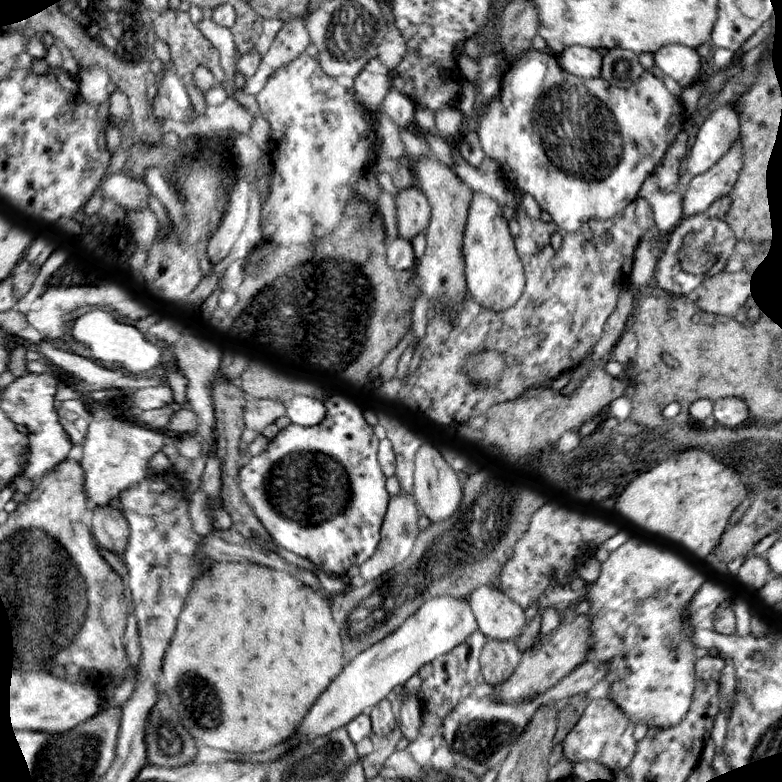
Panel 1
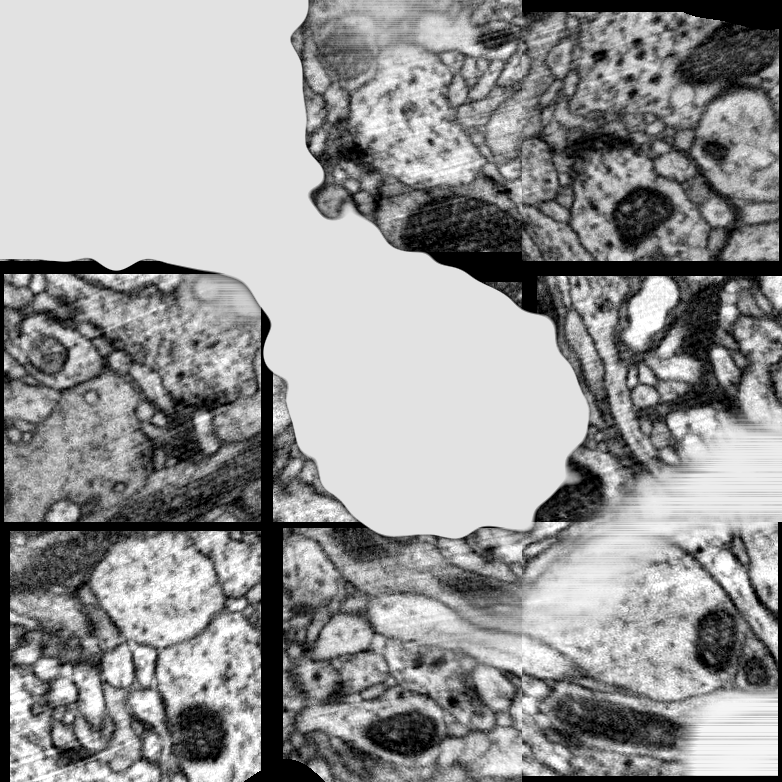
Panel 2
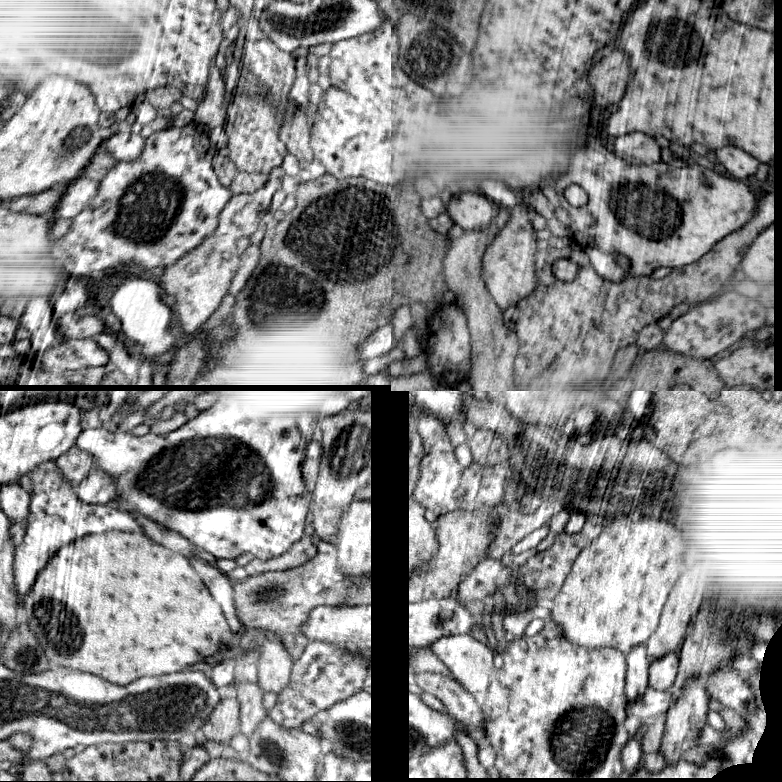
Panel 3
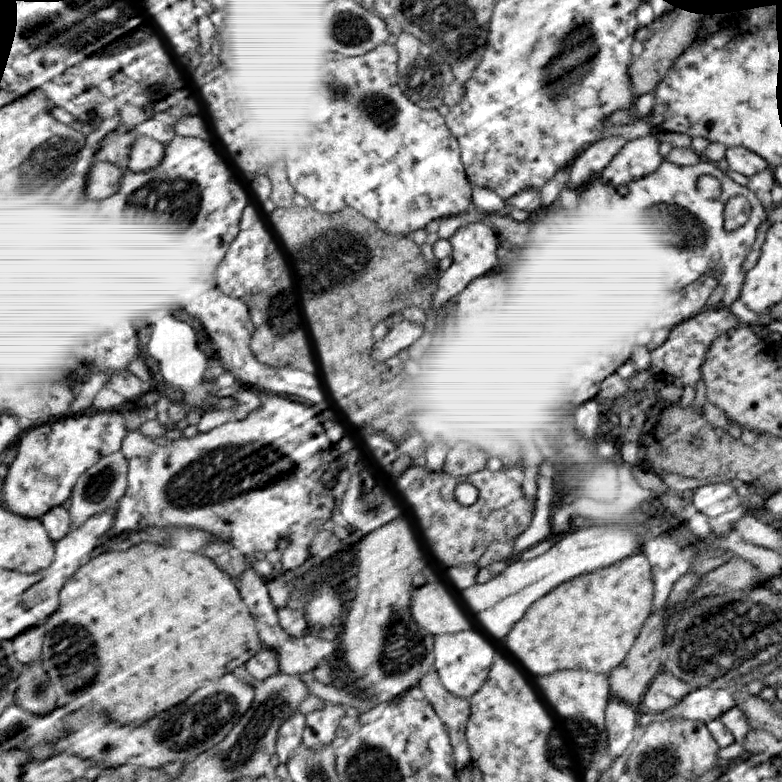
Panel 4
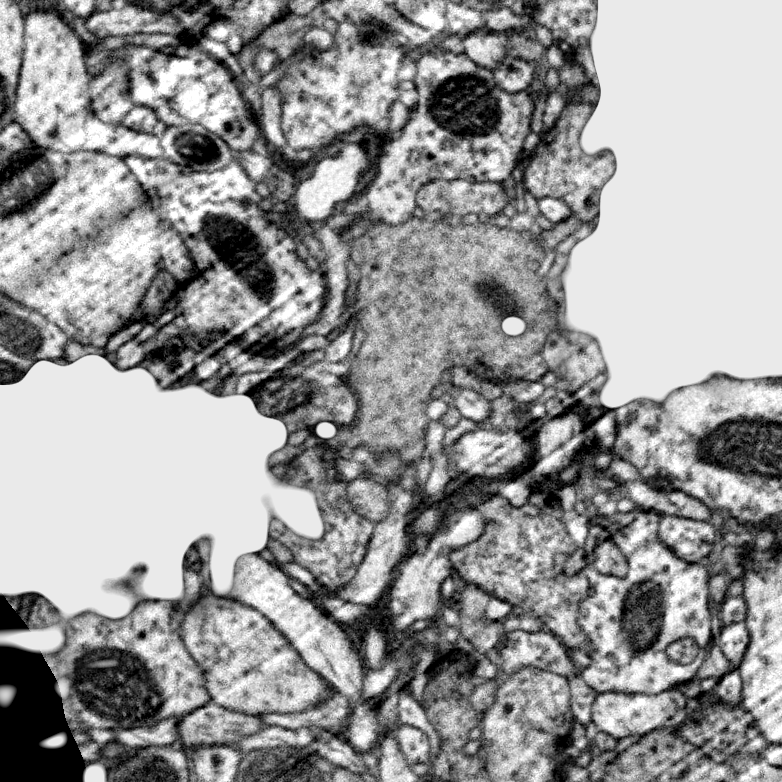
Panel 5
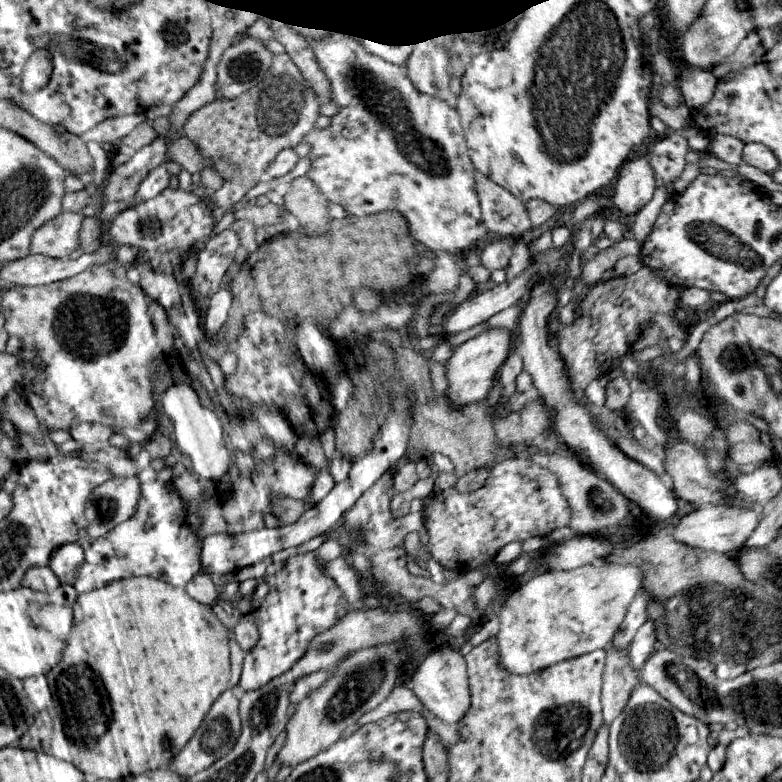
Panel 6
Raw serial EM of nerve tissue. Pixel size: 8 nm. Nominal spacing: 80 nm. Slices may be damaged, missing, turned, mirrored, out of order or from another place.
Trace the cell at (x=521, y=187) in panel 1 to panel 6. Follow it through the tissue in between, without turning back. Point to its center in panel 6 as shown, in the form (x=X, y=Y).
(x=717, y=234)

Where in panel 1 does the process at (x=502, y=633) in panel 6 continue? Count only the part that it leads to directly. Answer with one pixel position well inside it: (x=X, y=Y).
(x=669, y=523)

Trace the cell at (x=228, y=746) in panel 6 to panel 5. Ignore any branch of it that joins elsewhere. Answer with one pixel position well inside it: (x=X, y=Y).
(x=23, y=335)

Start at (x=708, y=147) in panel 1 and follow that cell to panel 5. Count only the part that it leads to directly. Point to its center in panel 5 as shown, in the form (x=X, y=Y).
(x=621, y=715)

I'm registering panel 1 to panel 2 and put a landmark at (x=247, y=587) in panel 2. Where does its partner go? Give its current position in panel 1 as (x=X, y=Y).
(x=590, y=533)

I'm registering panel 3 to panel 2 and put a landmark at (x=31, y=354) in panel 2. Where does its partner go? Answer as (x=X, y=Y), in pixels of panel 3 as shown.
(x=742, y=325)

